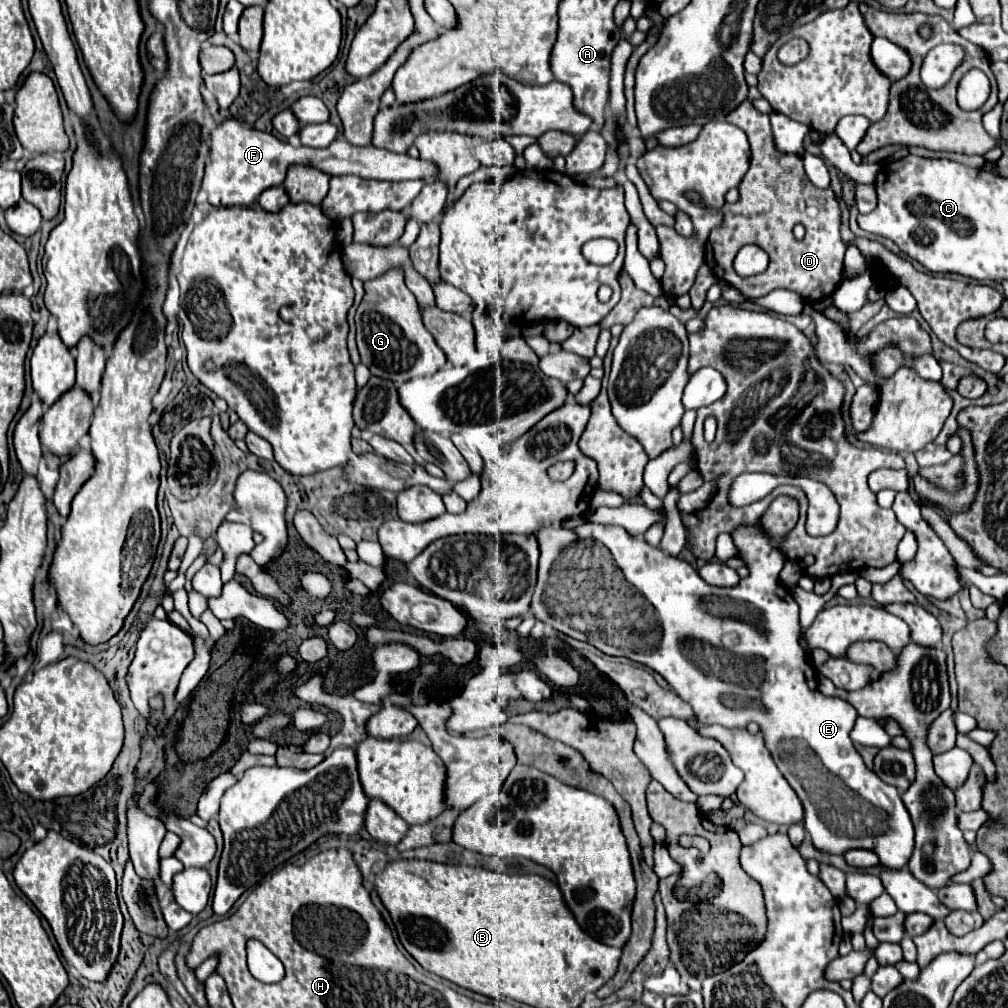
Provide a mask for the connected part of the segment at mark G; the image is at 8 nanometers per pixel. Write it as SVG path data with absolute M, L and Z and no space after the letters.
M394 267L382 277L364 283L364 299L356 309L356 343L362 363L372 375L394 383L434 375L446 365L446 355L426 331L414 293L404 283L404 269Z

